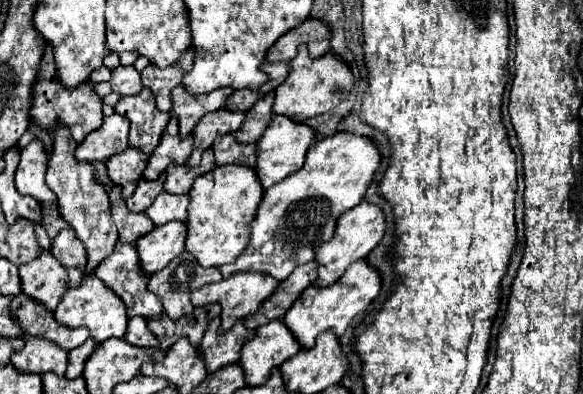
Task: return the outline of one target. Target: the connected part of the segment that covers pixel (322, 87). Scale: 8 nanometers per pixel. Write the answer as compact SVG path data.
M299 46L299 52L289 62L289 68L291 68L289 76L275 90L273 112L295 118L297 122L305 122L307 118L313 118L337 108L355 90L355 76L351 66L335 52L327 52L321 58L311 58L307 54L307 46Z

